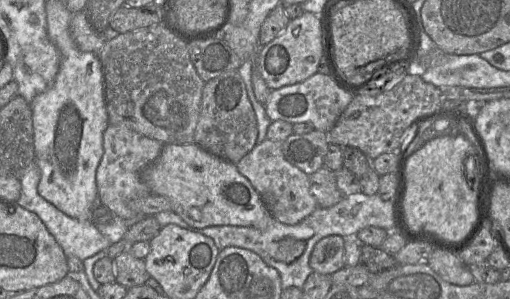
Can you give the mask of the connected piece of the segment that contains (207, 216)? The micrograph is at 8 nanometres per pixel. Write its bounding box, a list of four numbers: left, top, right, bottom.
[142,143,272,230]

